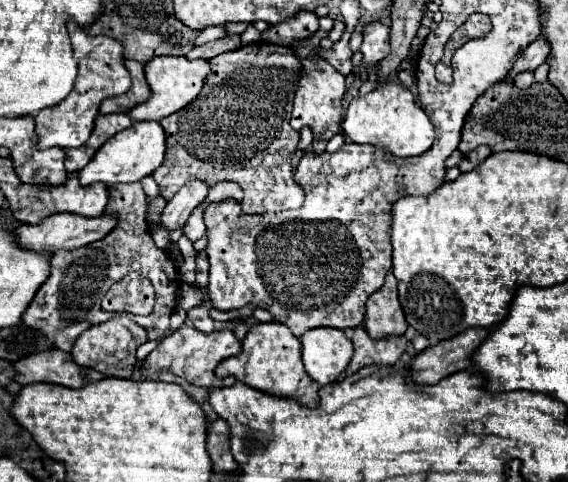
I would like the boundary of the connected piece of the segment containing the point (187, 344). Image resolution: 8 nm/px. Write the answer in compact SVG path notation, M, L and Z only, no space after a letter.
M182 325L180 329L176 329L172 335L164 337L158 347L144 359L144 365L142 365L142 371L144 375L148 375L150 371L170 371L174 375L180 375L184 377L186 381L190 381L192 385L198 385L198 387L226 387L226 379L218 379L214 375L214 367L230 357L230 355L238 355L242 353L242 343L236 339L234 331L230 329L224 329L224 331L212 331L210 335L198 331L196 327L188 327L188 325Z

